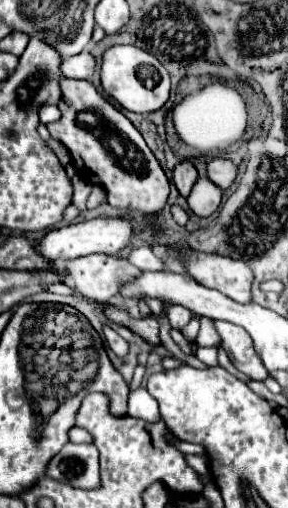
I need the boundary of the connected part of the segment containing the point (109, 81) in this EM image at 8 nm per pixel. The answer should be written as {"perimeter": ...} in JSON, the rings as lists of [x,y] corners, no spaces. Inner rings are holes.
{"perimeter":[[[115,45],[107,49],[101,63],[101,83],[103,89],[113,99],[117,99],[125,109],[143,115],[161,109],[167,103],[171,91],[169,71],[157,61],[155,55],[133,45]]]}

